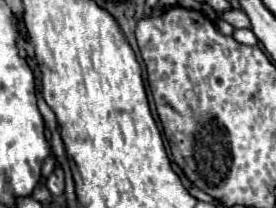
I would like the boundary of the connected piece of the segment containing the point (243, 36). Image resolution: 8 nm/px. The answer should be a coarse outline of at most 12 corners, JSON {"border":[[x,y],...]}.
{"border":[[235,29],[233,39],[243,45],[257,45],[251,29]]}

